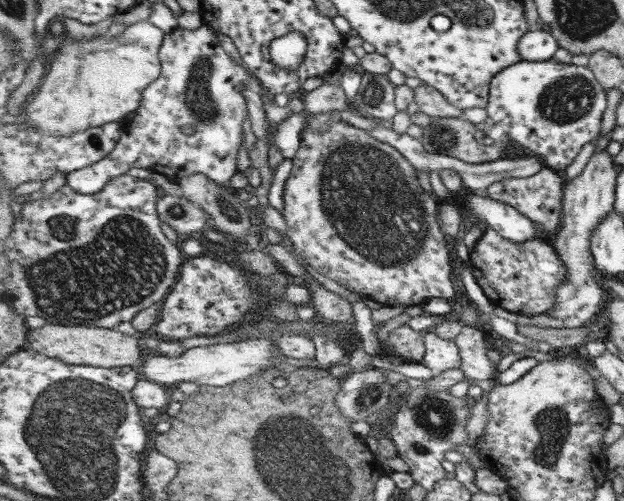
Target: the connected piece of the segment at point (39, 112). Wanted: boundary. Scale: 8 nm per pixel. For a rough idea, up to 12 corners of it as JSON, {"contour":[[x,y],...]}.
{"contour":[[166,31],[63,46],[16,117],[47,135],[126,120]]}

